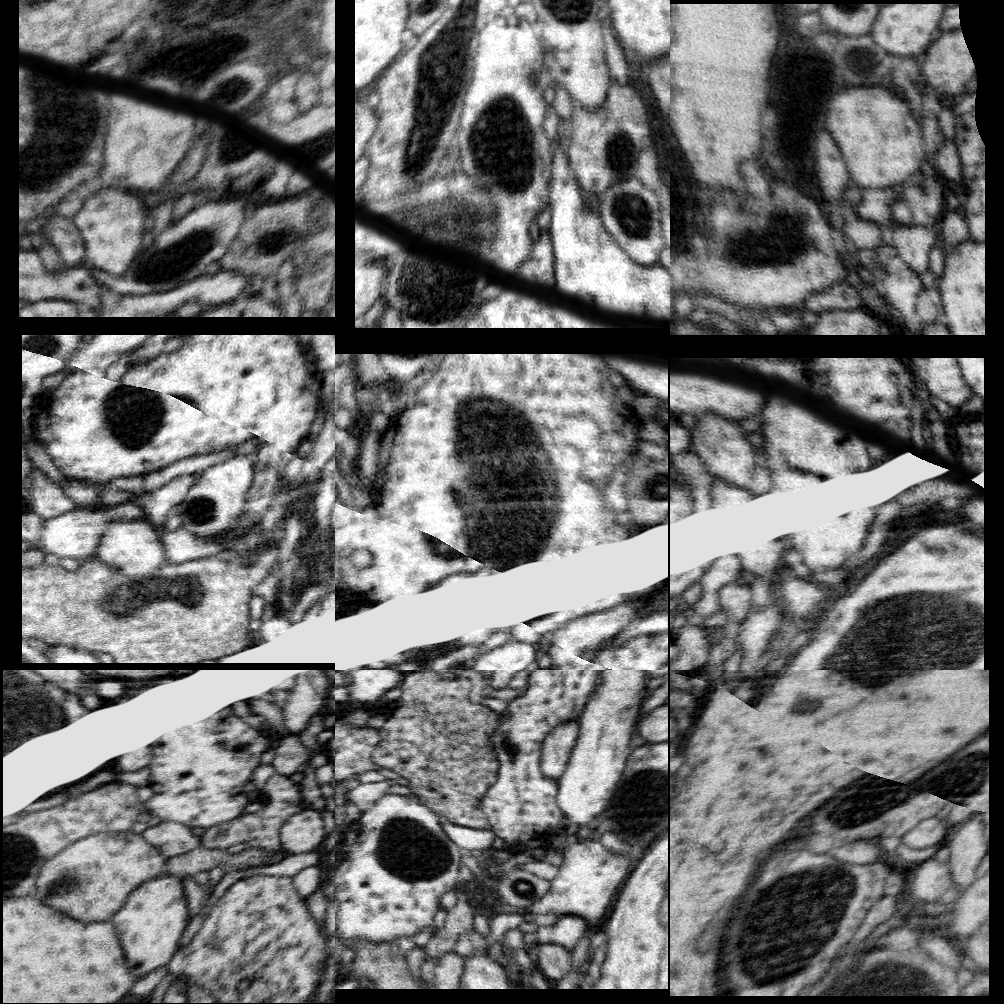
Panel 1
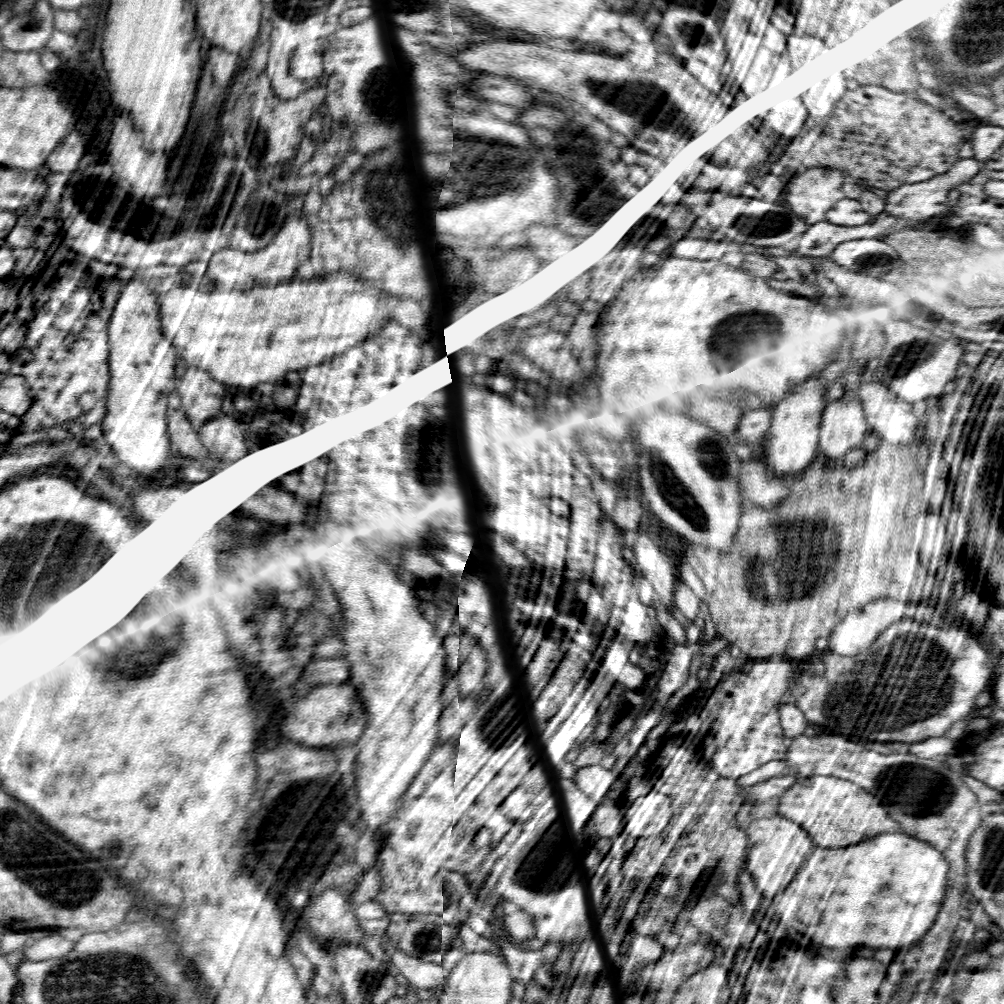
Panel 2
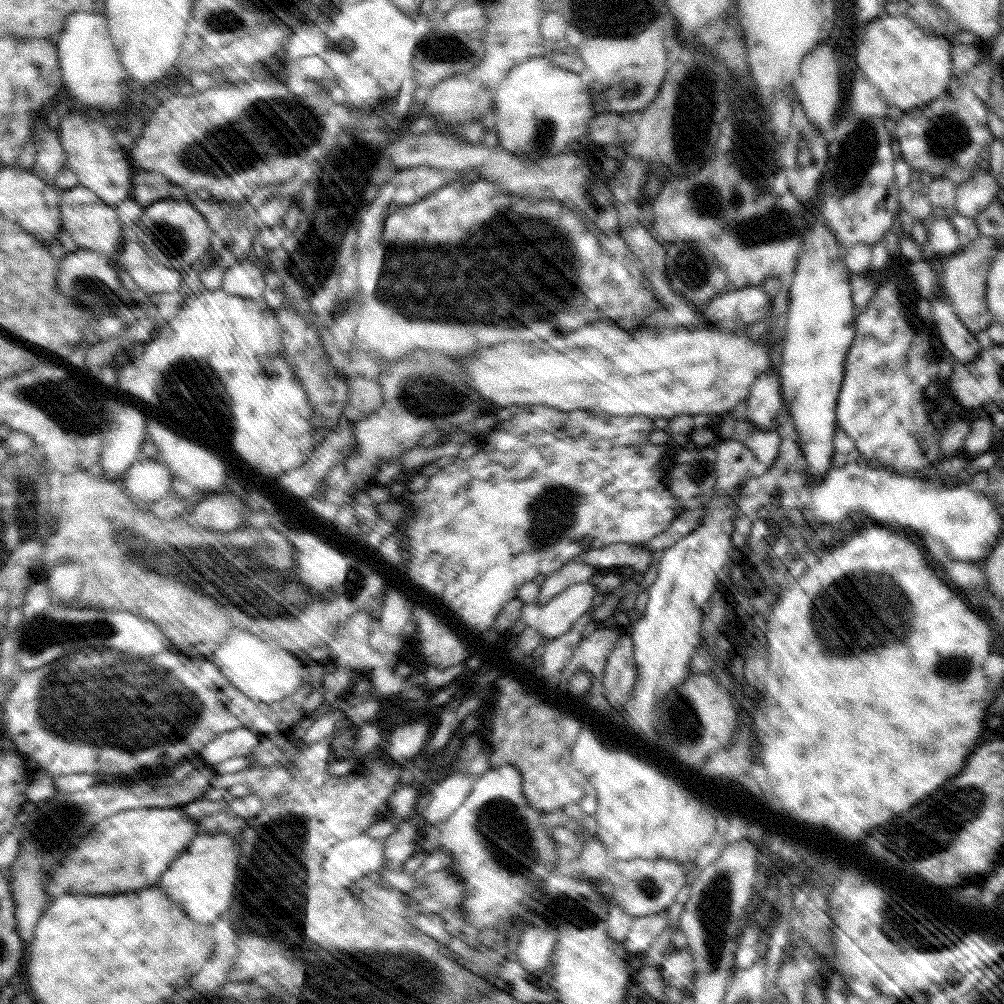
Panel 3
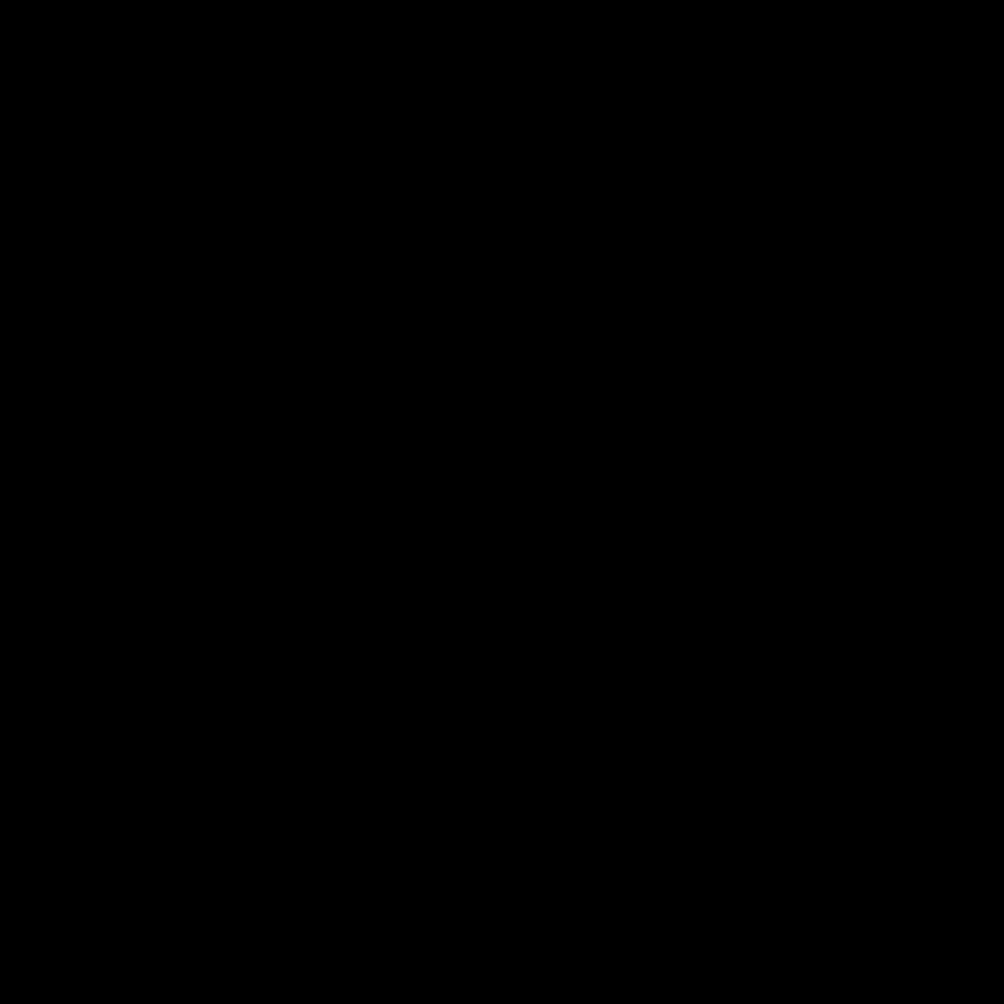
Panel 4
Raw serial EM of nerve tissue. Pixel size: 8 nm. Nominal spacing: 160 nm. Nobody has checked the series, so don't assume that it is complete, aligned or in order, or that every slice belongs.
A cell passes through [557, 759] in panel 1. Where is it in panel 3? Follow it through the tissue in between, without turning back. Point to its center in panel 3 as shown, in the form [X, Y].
[618, 675]

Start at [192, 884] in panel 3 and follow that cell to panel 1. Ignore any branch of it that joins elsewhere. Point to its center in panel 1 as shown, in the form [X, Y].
[151, 922]

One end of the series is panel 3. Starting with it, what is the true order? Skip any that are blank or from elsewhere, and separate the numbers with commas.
3, 2, 1

